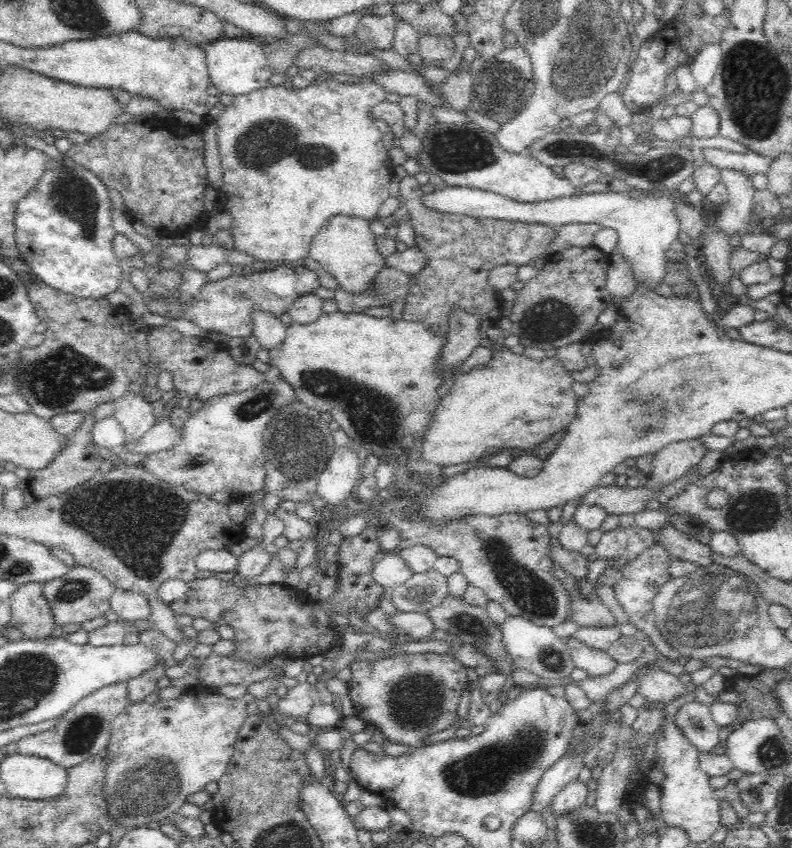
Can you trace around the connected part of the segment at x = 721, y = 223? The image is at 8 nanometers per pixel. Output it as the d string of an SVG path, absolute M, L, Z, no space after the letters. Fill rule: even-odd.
M721 170L721 174L721 182L728 192L727 200L721 204L724 210L714 215L716 225L729 235L741 233L757 215L753 201L758 190L753 184L753 178L745 172Z

